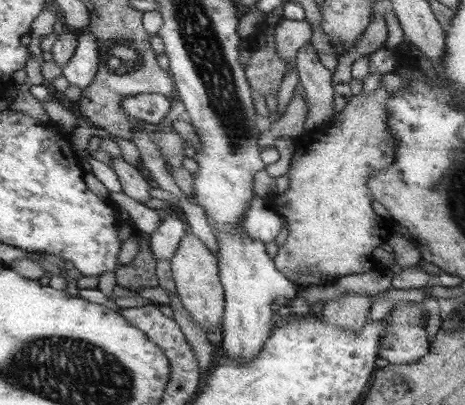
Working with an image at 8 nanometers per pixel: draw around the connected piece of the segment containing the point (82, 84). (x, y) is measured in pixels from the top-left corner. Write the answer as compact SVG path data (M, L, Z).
M85 27L85 31L83 31L78 38L76 53L69 61L69 64L67 64L65 68L62 68L63 75L70 84L77 86L84 91L95 80L99 70L99 63L98 40L88 32L88 27Z

